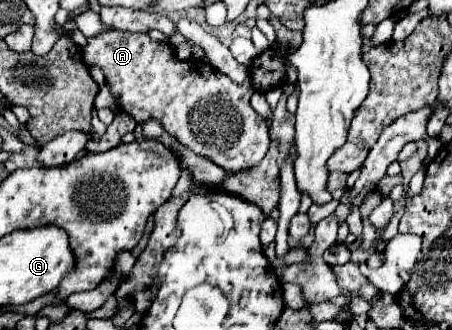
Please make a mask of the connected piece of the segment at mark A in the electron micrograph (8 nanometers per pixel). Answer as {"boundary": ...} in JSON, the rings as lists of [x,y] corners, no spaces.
{"boundary":[[[105,31],[97,37],[91,37],[87,47],[83,49],[83,59],[87,63],[99,65],[105,73],[105,81],[111,85],[113,97],[119,99],[119,107],[137,123],[147,119],[157,119],[169,135],[179,139],[187,149],[195,151],[197,155],[209,157],[213,163],[223,167],[229,173],[245,171],[261,163],[269,149],[269,129],[265,119],[259,119],[259,113],[249,105],[251,95],[255,89],[247,79],[243,85],[233,83],[221,71],[209,67],[203,61],[179,61],[175,57],[175,49],[169,43],[155,43],[145,33],[123,33],[123,31]]]}

